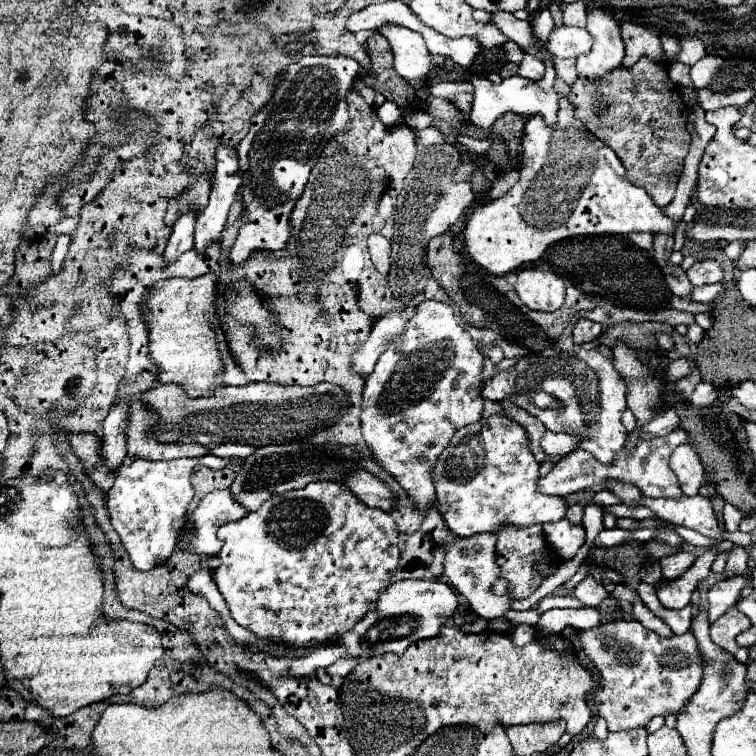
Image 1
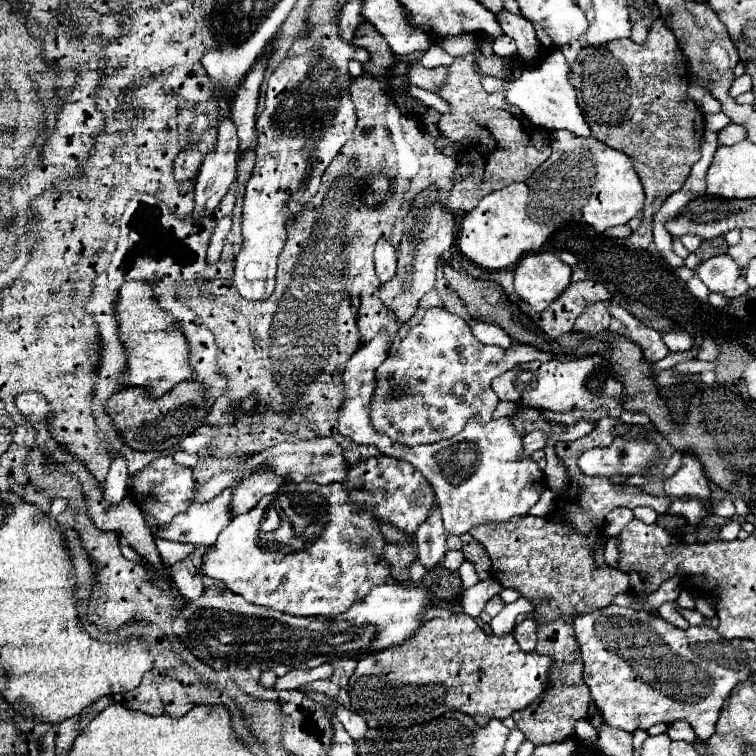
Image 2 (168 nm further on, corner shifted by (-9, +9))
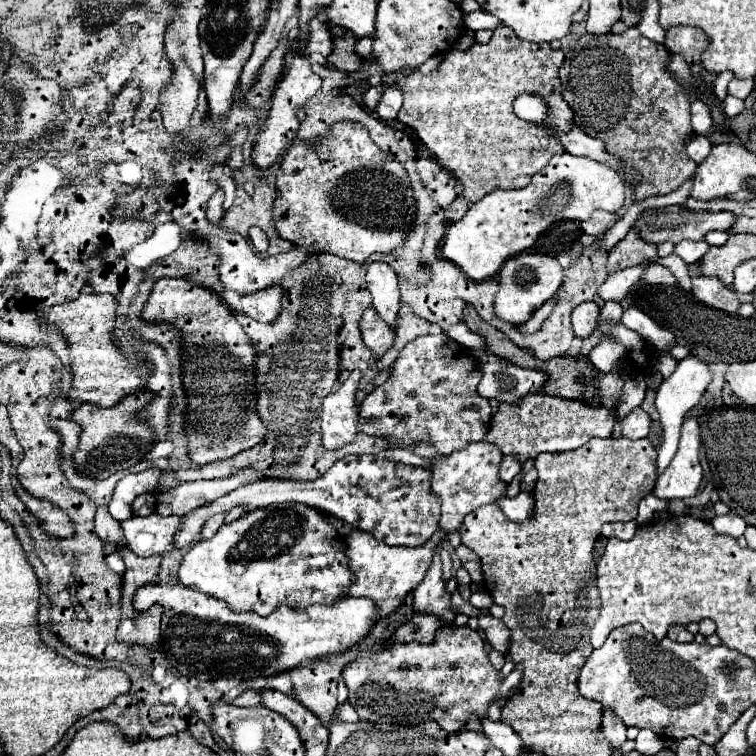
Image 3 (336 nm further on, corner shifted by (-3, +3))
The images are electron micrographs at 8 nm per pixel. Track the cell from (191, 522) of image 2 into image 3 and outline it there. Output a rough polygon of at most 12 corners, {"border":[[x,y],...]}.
{"border":[[160,514],[120,522],[138,556],[172,550],[180,518]]}

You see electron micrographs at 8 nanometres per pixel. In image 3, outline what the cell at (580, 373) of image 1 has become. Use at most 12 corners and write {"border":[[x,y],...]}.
{"border":[[484,364],[478,394],[516,404],[542,392],[546,374]]}

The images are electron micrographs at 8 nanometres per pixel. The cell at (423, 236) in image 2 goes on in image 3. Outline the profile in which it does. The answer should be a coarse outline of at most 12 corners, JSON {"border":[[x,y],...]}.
{"border":[[374,306],[360,322],[366,346],[382,356],[392,348],[396,326],[386,326]]}

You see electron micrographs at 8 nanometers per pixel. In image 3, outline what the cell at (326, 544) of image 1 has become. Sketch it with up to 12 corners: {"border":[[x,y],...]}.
{"border":[[246,512],[182,560],[182,586],[262,616],[330,604],[354,572],[328,516]]}

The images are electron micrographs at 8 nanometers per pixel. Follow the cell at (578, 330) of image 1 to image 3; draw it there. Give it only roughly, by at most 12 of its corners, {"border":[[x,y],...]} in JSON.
{"border":[[584,302],[572,312],[578,338],[588,338],[598,326],[600,308]]}

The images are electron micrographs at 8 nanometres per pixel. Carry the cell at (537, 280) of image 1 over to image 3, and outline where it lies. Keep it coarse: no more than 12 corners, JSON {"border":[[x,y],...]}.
{"border":[[516,254],[498,274],[496,316],[524,324],[564,282],[548,254]]}

